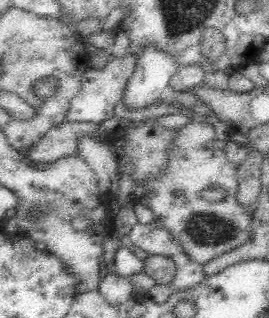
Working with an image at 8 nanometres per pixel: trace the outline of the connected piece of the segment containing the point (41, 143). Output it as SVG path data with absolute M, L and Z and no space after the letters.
M63 122L48 131L35 145L24 152L29 163L52 163L68 156L80 156L78 140L99 136L98 124Z

